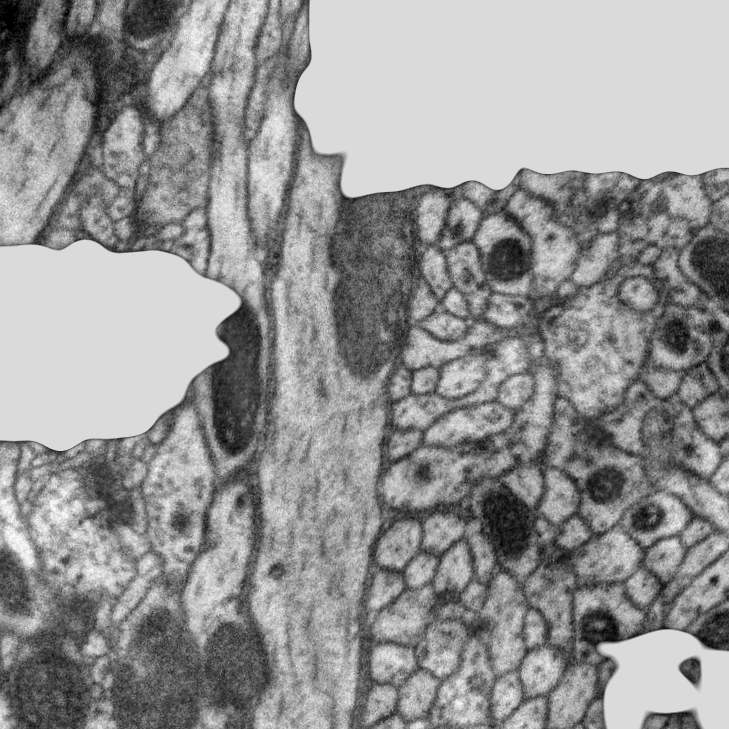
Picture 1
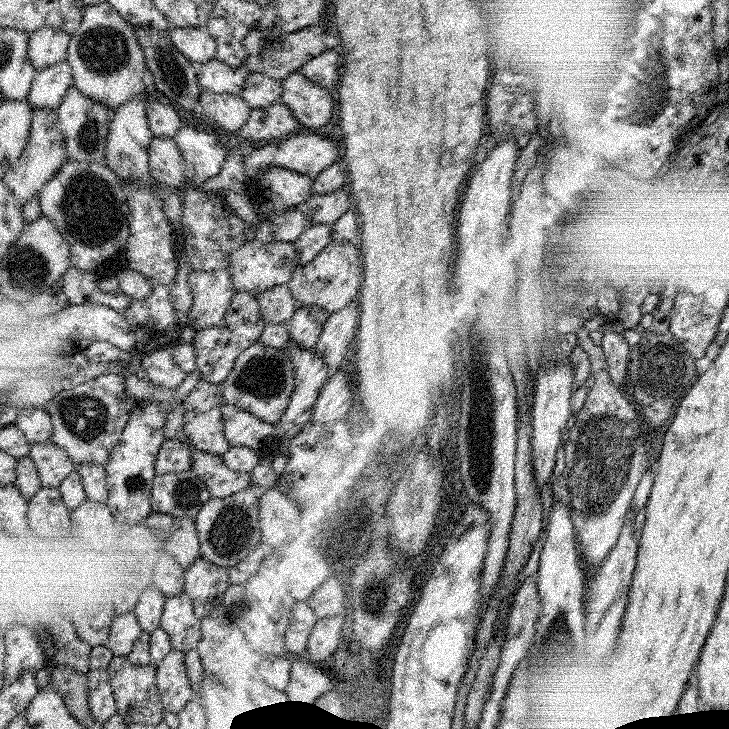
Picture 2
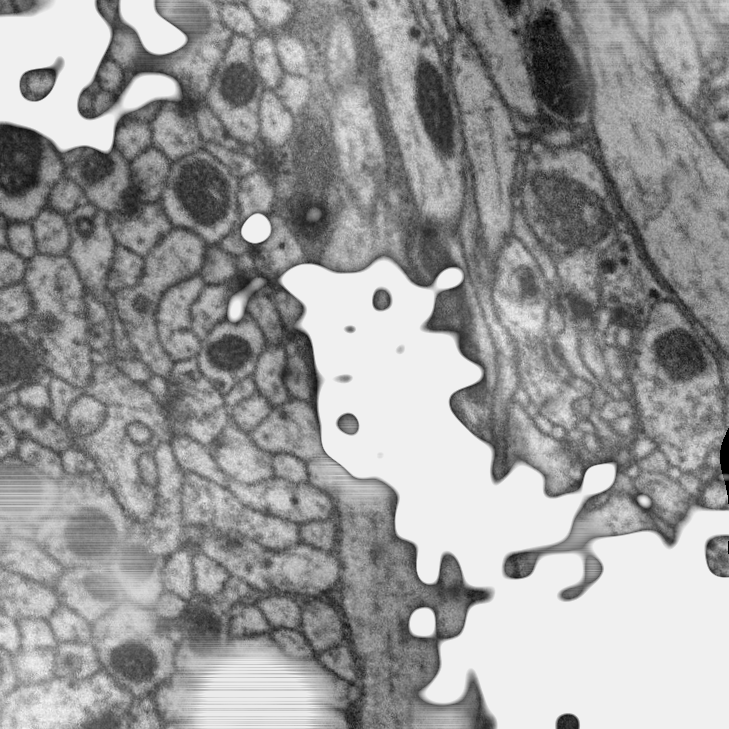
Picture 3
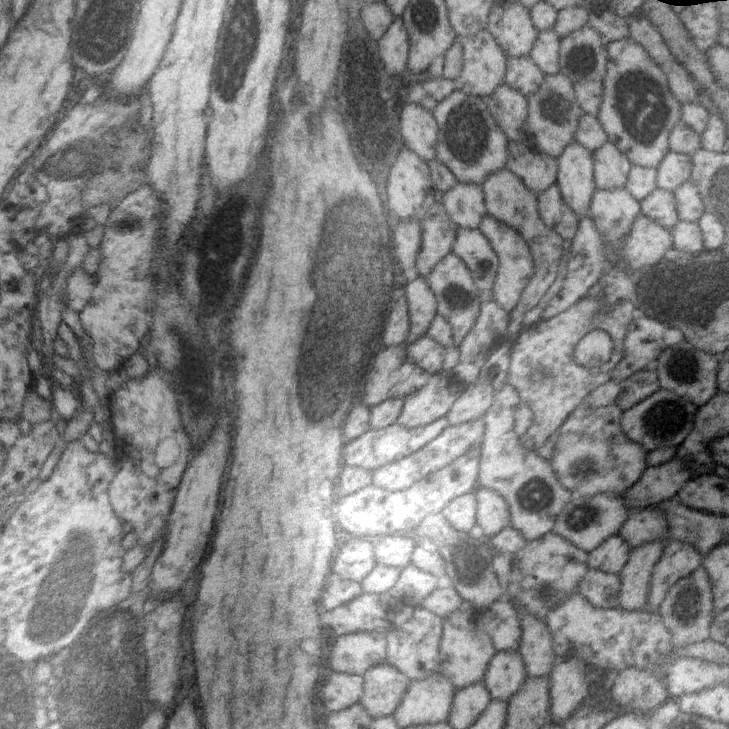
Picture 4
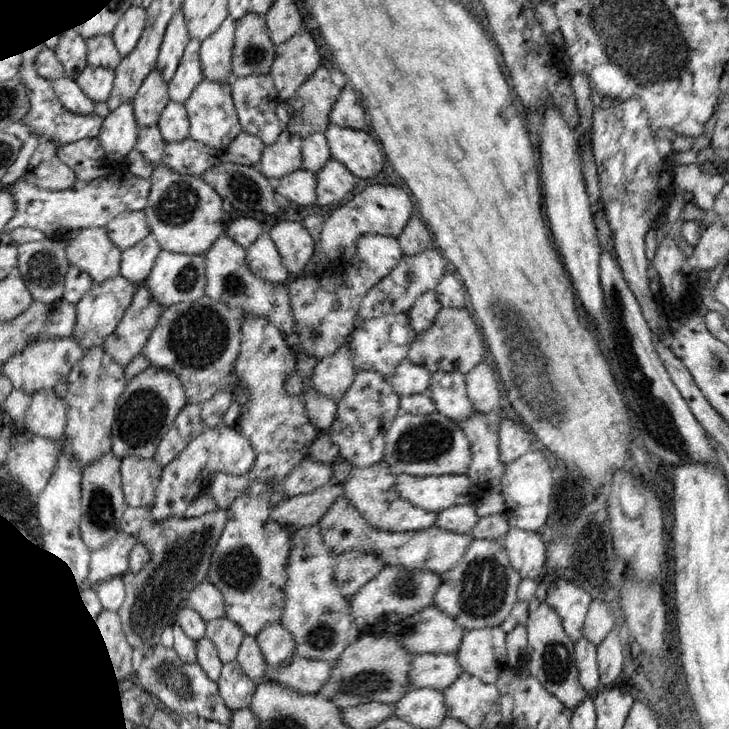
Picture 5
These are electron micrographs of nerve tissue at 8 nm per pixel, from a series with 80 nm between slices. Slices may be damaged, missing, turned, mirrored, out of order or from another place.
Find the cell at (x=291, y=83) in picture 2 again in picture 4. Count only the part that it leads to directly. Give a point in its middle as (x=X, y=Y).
(x=354, y=561)

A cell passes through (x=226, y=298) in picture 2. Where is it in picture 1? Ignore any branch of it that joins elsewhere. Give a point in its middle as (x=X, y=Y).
(x=516, y=389)

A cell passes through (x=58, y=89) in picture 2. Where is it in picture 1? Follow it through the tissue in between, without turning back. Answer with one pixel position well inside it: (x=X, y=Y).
(x=665, y=556)

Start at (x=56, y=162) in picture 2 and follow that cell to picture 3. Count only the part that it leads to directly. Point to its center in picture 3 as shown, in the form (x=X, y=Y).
(x=24, y=557)

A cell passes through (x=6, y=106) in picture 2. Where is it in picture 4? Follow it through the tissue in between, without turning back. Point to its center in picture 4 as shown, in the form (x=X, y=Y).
(x=644, y=525)

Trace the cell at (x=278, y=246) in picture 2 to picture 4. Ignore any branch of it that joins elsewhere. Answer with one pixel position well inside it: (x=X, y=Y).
(x=434, y=401)

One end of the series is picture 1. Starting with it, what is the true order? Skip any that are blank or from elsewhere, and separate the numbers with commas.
1, 4, 3, 5, 2

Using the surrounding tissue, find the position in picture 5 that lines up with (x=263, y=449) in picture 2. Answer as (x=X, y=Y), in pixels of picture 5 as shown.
(x=474, y=496)

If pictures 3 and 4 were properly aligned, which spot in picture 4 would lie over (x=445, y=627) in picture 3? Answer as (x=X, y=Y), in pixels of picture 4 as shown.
(x=237, y=566)

